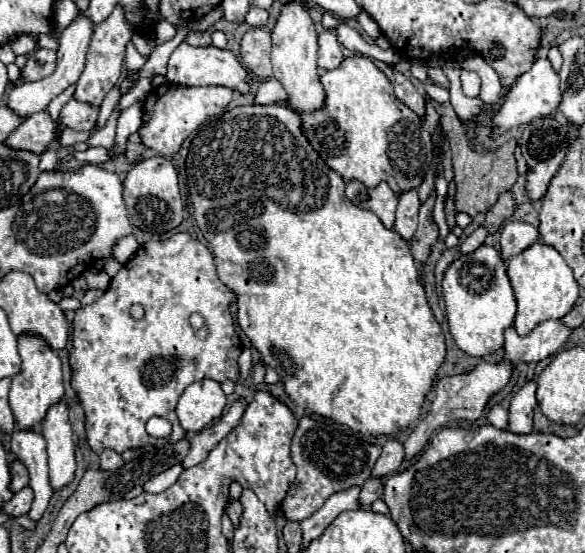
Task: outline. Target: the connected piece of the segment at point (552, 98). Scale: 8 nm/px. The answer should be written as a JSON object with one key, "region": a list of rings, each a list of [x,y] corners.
{"region":[[[539,56],[535,60],[535,64],[531,66],[529,72],[525,72],[517,84],[505,94],[505,102],[499,106],[493,122],[495,122],[495,134],[503,134],[513,126],[519,124],[529,124],[531,120],[539,120],[539,118],[547,118],[551,116],[559,104],[563,100],[561,88],[559,88],[559,74],[553,70],[551,62],[543,56]]]}

